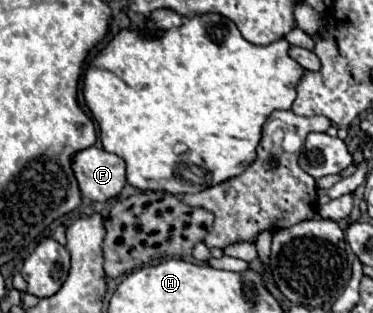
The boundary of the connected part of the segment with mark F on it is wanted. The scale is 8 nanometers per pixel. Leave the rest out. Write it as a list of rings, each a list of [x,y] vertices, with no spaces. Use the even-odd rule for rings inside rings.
[[[89,147],[75,157],[75,177],[81,193],[91,201],[109,201],[127,185],[125,161],[101,147]]]

